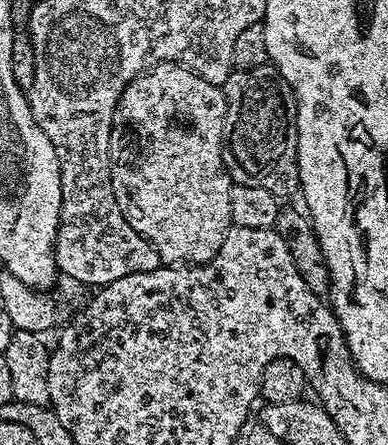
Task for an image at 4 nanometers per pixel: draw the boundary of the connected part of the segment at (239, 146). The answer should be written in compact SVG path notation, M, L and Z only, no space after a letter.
M268 64L248 70L232 69L221 89L227 101L223 121L223 163L232 183L265 188L265 192L273 192L273 196L280 200L286 200L290 194L298 195L301 187L297 164L297 104L289 84L275 71L274 66Z

